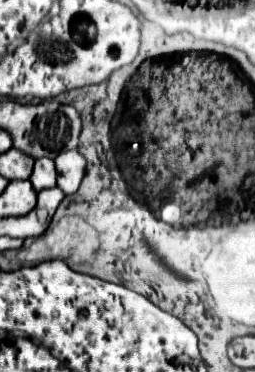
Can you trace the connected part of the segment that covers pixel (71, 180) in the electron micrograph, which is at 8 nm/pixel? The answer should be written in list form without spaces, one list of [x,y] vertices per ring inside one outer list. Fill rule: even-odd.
[[[72,149],[72,151],[60,153],[54,159],[54,163],[56,163],[56,171],[58,171],[58,187],[66,195],[76,193],[76,189],[80,187],[80,181],[84,177],[86,159],[76,149]]]

